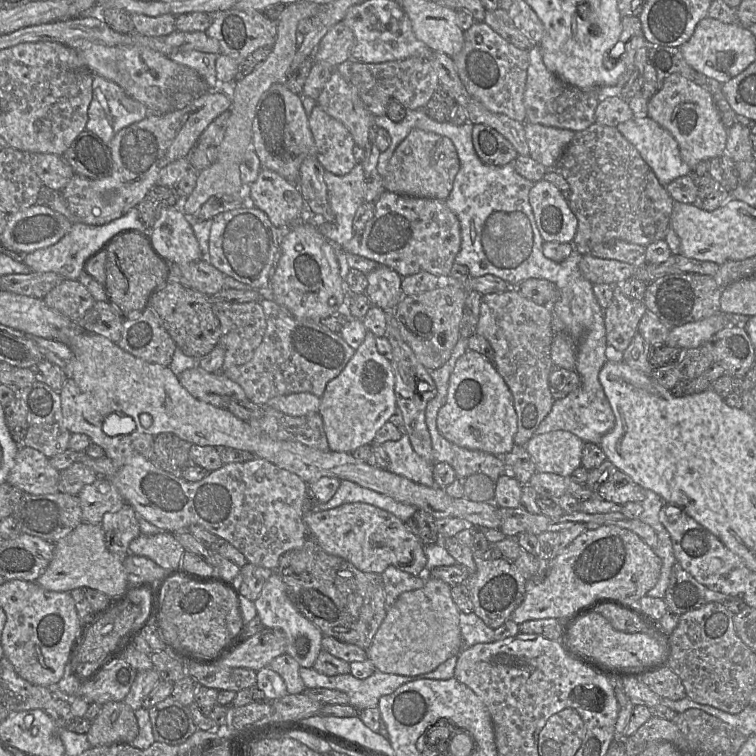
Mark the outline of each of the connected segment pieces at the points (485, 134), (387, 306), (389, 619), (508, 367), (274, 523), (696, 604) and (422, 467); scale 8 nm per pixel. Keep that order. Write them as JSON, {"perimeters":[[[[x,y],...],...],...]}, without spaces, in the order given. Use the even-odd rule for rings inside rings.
{"perimeters":[[[[484,124],[473,125],[472,144],[479,159],[487,165],[504,166],[518,156],[505,137]]],[[[378,266],[367,275],[366,295],[372,305],[385,311],[394,311],[403,297],[402,277],[386,266]]],[[[427,578],[422,588],[402,593],[397,598],[395,603],[387,608],[386,616],[381,626],[379,627],[377,633],[375,634],[371,645],[365,650],[367,654],[367,659],[369,659],[373,663],[376,670],[383,673],[397,674],[402,676],[416,676],[419,674],[431,672],[435,670],[439,665],[444,663],[446,660],[448,660],[449,658],[453,656],[458,656],[458,654],[463,650],[463,648],[469,648],[469,647],[464,647],[463,645],[461,631],[460,631],[459,615],[460,615],[460,611],[451,597],[451,586],[439,579]]],[[[516,288],[481,295],[475,333],[484,337],[494,351],[494,366],[513,396],[517,414],[514,443],[526,446],[554,403],[549,389],[549,375],[554,367],[551,360],[554,335],[551,306],[536,304],[522,296]]],[[[262,458],[224,464],[197,482],[189,482],[170,474],[151,460],[142,462],[141,465],[122,466],[113,476],[99,478],[108,478],[139,516],[162,531],[187,531],[191,525],[200,525],[232,544],[245,556],[247,562],[273,571],[282,554],[301,548],[307,538],[307,528],[303,521],[303,500],[308,484],[296,474]]],[[[676,563],[672,566],[664,595],[667,609],[678,615],[697,609],[709,602],[726,602],[741,598],[713,591],[699,583],[689,572]]],[[[407,434],[398,441],[387,441],[381,446],[389,458],[387,471],[427,487],[436,487],[433,464],[416,454]]]]}

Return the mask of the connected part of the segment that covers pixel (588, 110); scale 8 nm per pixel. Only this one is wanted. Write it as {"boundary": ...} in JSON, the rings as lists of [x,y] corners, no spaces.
{"boundary":[[[533,45],[528,50],[528,56],[529,66],[523,98],[526,122],[574,132],[582,131],[595,123],[596,107],[607,92],[600,92],[598,89],[581,89],[561,80],[545,66],[539,45]]]}

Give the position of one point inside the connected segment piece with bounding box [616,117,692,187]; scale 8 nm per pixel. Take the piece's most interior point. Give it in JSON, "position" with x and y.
{"position":[657,147]}

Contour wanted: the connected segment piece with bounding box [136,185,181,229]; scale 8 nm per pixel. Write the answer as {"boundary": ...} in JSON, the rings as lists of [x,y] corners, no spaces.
{"boundary":[[[153,186],[136,206],[140,220],[152,229],[162,211],[174,207],[180,198],[174,187]]]}

